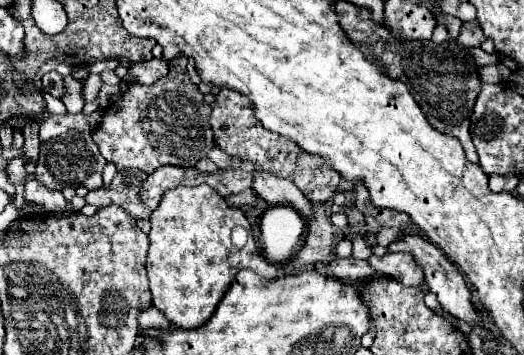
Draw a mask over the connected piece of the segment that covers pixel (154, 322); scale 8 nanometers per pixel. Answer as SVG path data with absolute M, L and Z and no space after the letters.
M149 308L139 316L139 336L145 328L169 328L169 320L157 310L157 308Z

